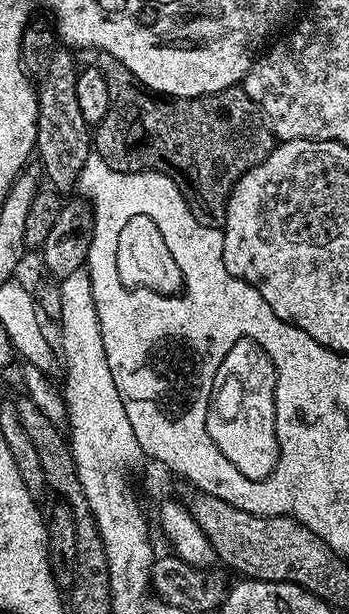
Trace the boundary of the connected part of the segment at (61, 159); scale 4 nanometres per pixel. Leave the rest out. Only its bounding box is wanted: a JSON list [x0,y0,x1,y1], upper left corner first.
[21,24,91,196]

